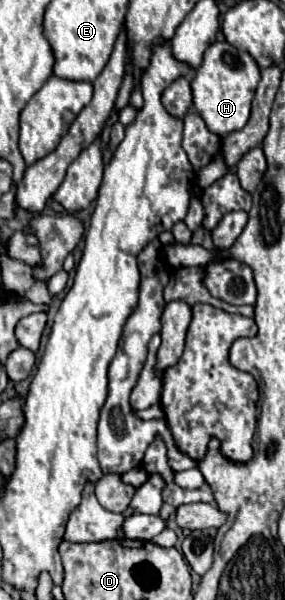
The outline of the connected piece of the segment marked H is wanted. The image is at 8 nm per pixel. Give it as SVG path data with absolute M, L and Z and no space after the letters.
M213 42L205 54L201 66L195 70L195 78L191 80L191 94L197 114L205 120L205 126L219 134L221 138L229 132L241 130L251 112L251 100L255 94L255 86L259 82L259 66L251 58L251 54L237 50L227 42Z

